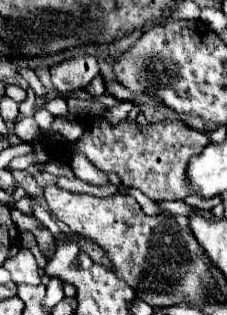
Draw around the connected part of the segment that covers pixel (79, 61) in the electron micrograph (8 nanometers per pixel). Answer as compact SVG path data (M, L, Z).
M75 56L61 64L51 66L51 82L59 92L71 92L85 88L99 74L99 62L95 56Z

